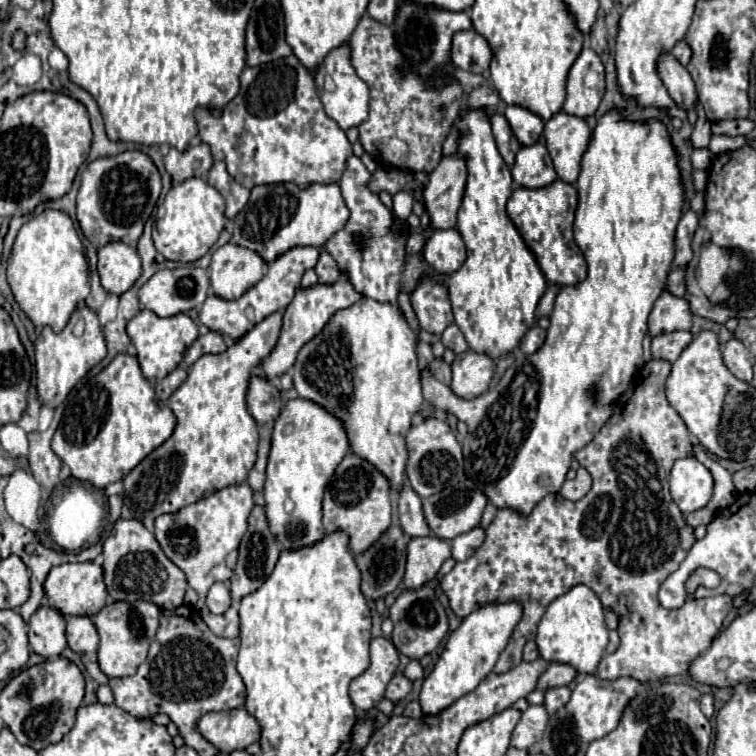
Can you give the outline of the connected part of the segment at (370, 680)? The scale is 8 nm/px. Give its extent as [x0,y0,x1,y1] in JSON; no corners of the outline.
[349,640,399,712]

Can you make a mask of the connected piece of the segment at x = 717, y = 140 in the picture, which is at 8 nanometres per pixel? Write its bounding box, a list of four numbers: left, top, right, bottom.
[708,135,746,156]

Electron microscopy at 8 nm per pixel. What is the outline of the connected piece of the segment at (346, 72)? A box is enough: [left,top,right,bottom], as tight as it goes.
[315,44,369,130]

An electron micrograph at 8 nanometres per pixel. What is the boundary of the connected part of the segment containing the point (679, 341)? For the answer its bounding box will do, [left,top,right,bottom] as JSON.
[651,330,693,362]

